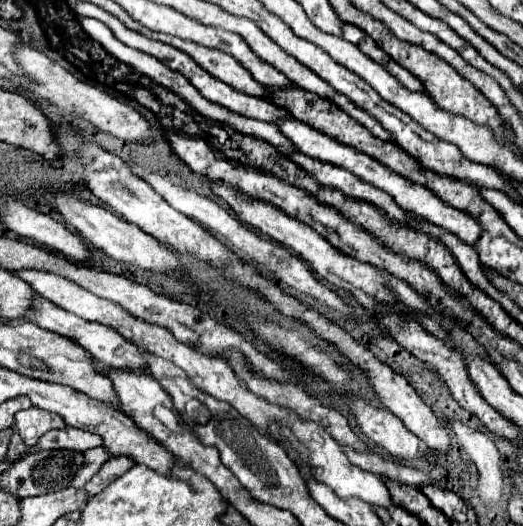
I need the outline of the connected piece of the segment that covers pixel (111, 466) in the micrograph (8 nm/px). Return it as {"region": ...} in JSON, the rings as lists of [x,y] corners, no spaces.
{"region":[[[115,457],[103,463],[103,467],[97,471],[97,475],[91,477],[91,481],[85,483],[85,491],[87,495],[97,495],[99,491],[103,491],[111,481],[115,481],[117,477],[121,477],[123,473],[127,473],[133,467],[133,459],[129,457]]]}

